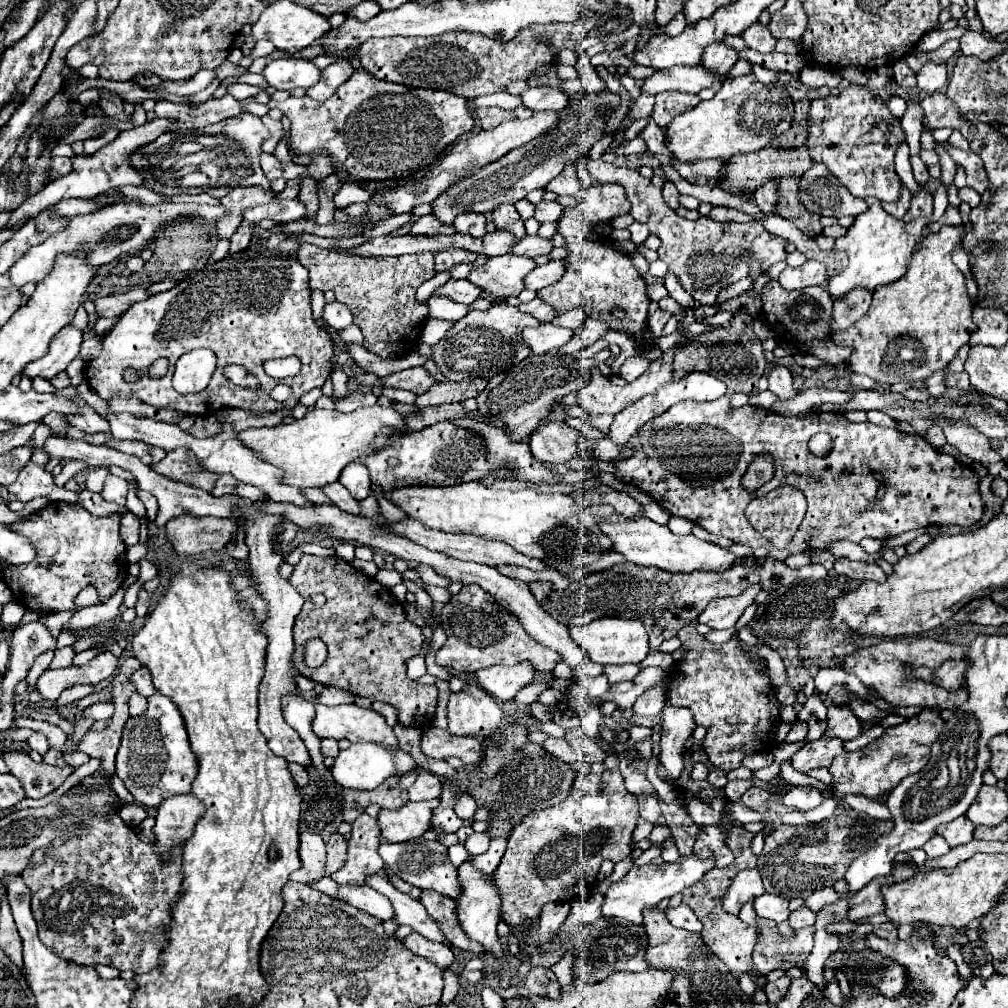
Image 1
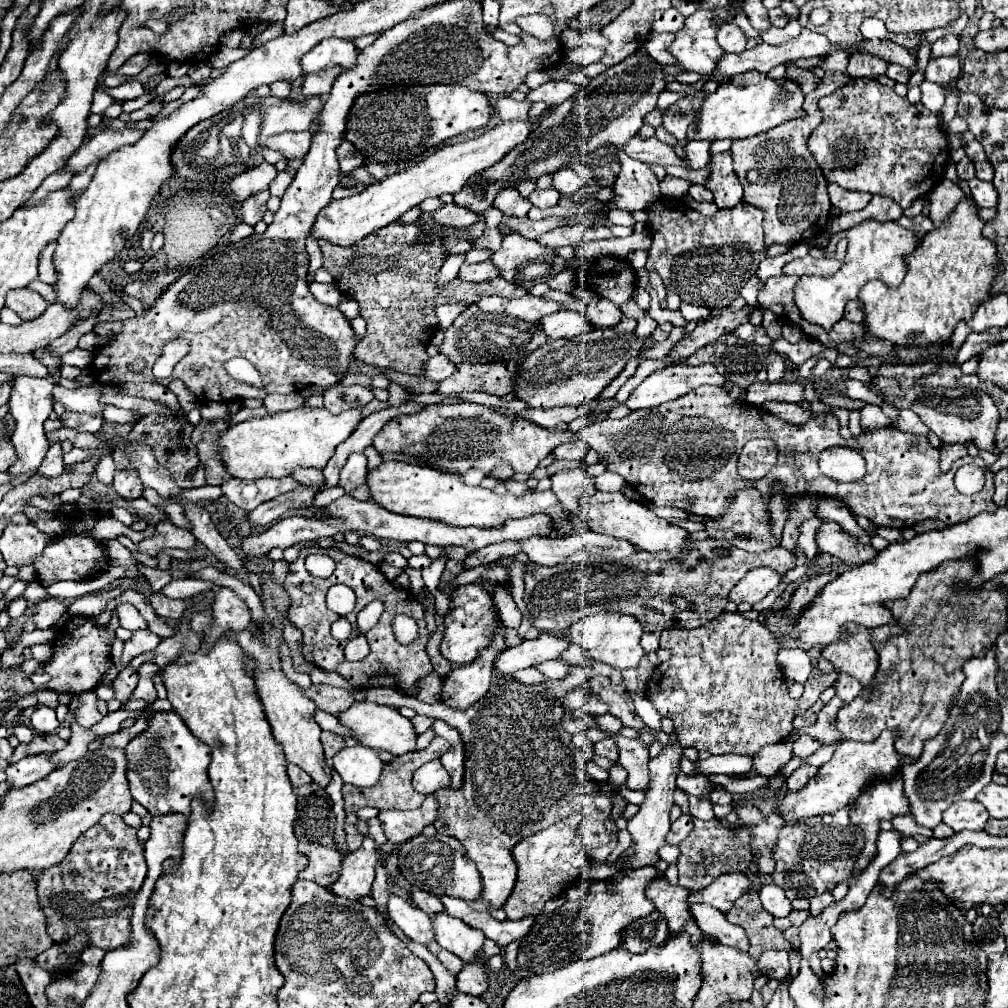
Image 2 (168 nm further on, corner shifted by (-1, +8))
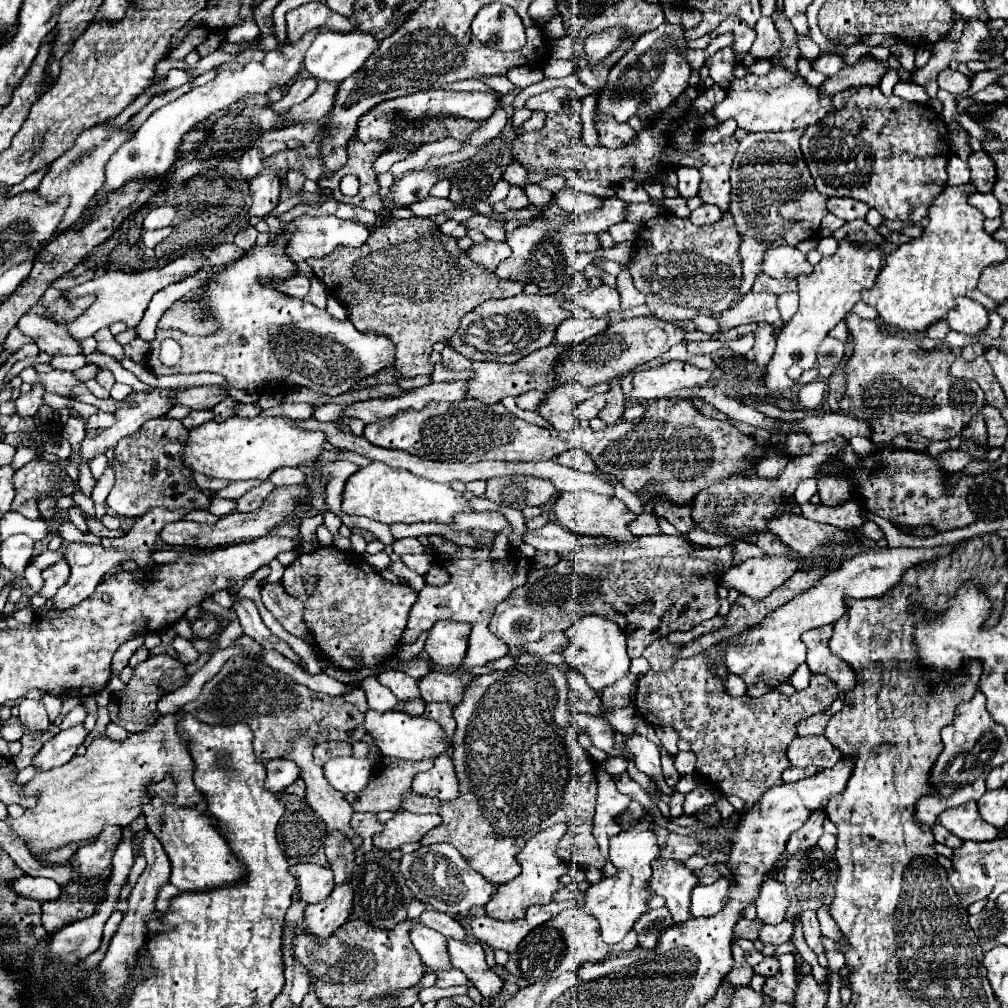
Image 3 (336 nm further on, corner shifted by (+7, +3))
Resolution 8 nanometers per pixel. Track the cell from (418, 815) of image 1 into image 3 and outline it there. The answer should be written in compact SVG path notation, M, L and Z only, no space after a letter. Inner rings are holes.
M400 811L394 819L386 821L386 829L374 837L374 845L386 851L400 849L406 843L420 841L430 829L438 827L442 819L438 815L416 815Z

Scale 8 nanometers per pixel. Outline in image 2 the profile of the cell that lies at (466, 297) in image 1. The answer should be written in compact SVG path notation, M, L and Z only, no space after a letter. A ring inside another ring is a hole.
M490 260L480 264L462 264L458 272L458 280L464 280L464 282L488 282L496 276L498 276L498 270Z

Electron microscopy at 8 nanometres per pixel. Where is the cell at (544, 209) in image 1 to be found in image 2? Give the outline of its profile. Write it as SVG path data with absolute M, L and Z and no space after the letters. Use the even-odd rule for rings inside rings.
M548 188L548 190L534 190L534 192L530 194L530 198L528 198L528 200L530 200L530 202L536 206L536 208L546 210L546 208L556 206L556 204L558 204L558 198L560 198L558 190Z

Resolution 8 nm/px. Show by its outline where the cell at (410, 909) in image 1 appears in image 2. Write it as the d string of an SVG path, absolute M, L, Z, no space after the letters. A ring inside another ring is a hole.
M438 912L438 916L430 916L430 920L434 928L434 940L462 960L474 960L478 950L482 950L484 934L480 930L468 928L446 912Z

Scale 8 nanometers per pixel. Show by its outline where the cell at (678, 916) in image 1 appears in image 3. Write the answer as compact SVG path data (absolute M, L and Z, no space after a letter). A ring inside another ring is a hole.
M738 943L732 945L732 955L734 955L734 959L736 959L736 965L734 965L732 971L728 973L728 977L724 977L722 983L724 983L724 985L732 985L732 987L746 987L746 985L750 985L750 979L752 979L754 971L752 971L752 967L746 963L744 951L740 949Z

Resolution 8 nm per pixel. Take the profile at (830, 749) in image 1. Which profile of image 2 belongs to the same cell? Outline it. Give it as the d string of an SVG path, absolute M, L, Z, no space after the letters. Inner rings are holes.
M800 736L800 738L796 740L796 744L794 744L794 756L798 756L798 758L808 758L808 756L812 756L820 746L822 746L822 744L820 744L818 740L812 740L810 736Z

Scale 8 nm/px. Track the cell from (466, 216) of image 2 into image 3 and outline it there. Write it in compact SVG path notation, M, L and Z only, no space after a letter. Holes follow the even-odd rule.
M474 215L466 221L468 229L478 229L482 231L488 239L494 239L494 241L506 241L506 231L504 231L504 223L500 221L494 221L490 217L484 217L484 215Z

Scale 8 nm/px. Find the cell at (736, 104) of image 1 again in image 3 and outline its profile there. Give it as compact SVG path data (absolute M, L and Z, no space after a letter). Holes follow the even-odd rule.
M772 65L768 75L746 75L742 79L734 79L732 87L728 89L728 97L714 105L714 117L718 121L736 119L738 127L748 131L792 131L804 129L822 121L828 113L834 113L832 97L820 95L818 87L810 87L810 83L802 75L794 75L782 65Z

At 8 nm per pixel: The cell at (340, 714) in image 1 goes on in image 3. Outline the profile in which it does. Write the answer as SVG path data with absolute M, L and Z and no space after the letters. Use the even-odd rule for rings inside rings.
M368 711L366 713L366 733L372 735L378 743L378 749L386 757L396 757L396 759L436 759L440 753L448 751L448 739L444 737L444 729L428 719L428 717L414 717L402 711L388 711L388 713L378 713L378 711Z

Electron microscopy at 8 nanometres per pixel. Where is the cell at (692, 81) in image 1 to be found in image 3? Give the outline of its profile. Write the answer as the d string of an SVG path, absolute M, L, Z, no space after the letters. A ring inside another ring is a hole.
M798 35L798 37L796 37L796 43L798 43L798 47L800 47L800 55L804 55L806 59L814 61L816 57L820 57L820 47L818 47L810 37Z

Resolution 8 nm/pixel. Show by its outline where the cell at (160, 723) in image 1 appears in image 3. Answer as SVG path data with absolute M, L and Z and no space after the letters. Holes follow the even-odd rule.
M170 777L160 781L158 785L150 785L152 801L142 807L148 831L156 833L170 857L170 883L184 893L184 889L212 889L212 885L228 885L228 881L240 881L240 877L244 877L244 869L240 869L240 861L232 857L232 849L224 845L224 837L220 837L210 819L196 807L172 805L174 789L176 785Z

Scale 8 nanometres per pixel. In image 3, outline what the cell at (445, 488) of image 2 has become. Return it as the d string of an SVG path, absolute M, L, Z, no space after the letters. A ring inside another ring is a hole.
M372 461L368 467L360 467L344 485L342 511L348 515L368 517L380 523L420 523L438 521L452 523L452 517L462 511L470 511L468 501L454 491L448 483L436 483L404 469L388 467L386 463Z

